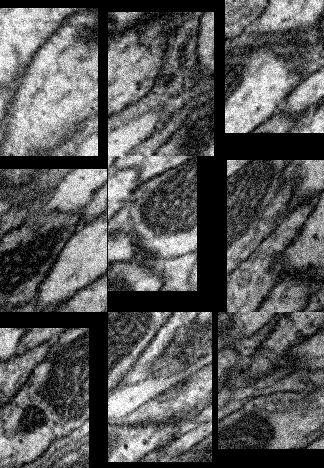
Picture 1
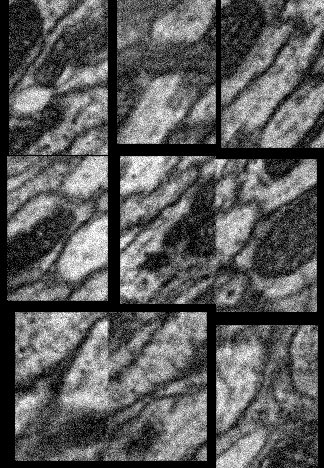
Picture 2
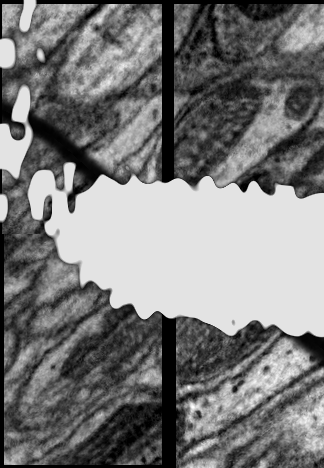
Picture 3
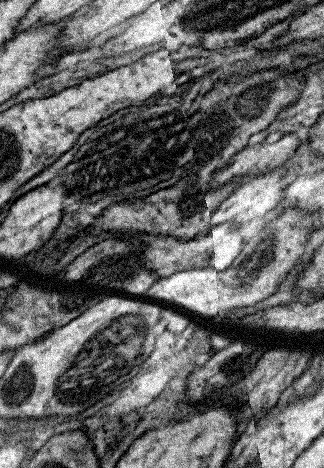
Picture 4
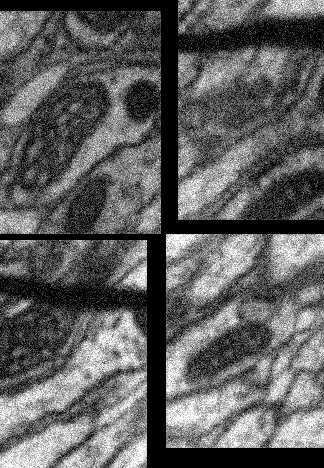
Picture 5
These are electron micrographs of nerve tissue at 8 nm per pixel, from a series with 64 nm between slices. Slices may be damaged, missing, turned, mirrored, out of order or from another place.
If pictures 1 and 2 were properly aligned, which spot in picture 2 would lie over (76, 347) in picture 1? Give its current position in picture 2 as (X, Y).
(211, 183)

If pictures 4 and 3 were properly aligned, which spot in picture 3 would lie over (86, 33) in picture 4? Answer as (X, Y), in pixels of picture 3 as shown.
(287, 439)

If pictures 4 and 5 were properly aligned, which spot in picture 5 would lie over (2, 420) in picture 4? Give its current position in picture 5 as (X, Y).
(151, 69)

